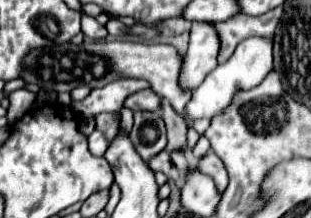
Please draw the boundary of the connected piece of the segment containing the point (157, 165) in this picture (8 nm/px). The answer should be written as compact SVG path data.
M161 151L161 155L155 155L155 157L149 161L149 167L151 167L153 171L165 173L171 181L177 181L177 179L179 179L179 171L177 171L177 167L173 165L173 161L171 161L171 157L169 157L167 151Z

